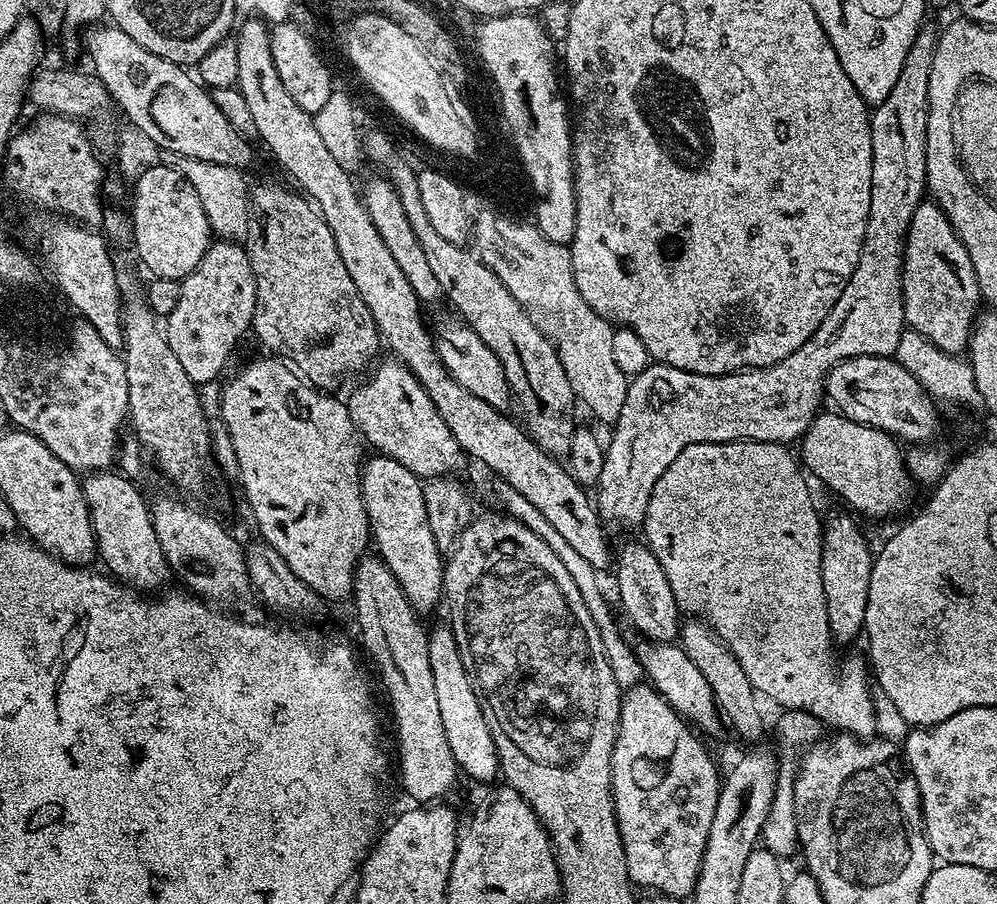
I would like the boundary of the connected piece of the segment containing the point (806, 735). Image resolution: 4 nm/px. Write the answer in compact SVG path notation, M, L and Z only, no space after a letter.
M785 709L781 711L776 722L776 757L777 757L777 781L778 802L773 803L769 820L764 825L762 833L763 845L780 858L794 852L797 849L797 822L796 807L794 806L794 782L797 781L798 770L809 749L824 736L824 725L821 720L814 718L808 711L794 711Z

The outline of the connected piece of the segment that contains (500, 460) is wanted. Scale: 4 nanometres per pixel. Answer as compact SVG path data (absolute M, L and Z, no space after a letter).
M259 18L245 19L245 24L235 33L236 49L238 50L238 78L236 84L242 97L246 98L246 103L250 108L251 117L257 126L259 143L264 143L272 151L272 156L297 180L299 191L309 197L318 209L320 216L330 226L334 234L334 246L338 246L338 254L342 254L342 262L346 266L346 271L350 273L350 278L354 286L358 286L358 295L362 302L370 310L370 314L376 323L376 329L380 331L381 341L392 350L391 355L400 360L418 378L418 382L430 394L430 400L442 414L442 422L450 428L450 434L458 442L460 451L472 456L476 460L481 460L494 477L509 483L510 486L518 490L522 497L531 502L535 509L542 512L547 519L566 538L567 544L575 549L576 553L586 561L590 562L597 570L611 565L614 560L614 548L608 545L608 536L604 533L606 528L605 521L600 519L600 513L596 511L595 503L590 499L589 493L581 488L580 483L573 478L571 472L557 457L549 456L543 452L537 444L528 437L527 432L519 423L516 424L501 409L490 406L490 402L482 402L466 386L458 386L454 378L446 370L442 358L436 353L436 341L430 328L424 325L424 316L420 299L410 290L410 282L406 282L406 274L402 274L398 262L390 255L390 249L386 247L386 242L382 242L382 234L374 226L370 218L368 208L364 205L361 193L358 191L358 184L352 181L353 177L330 154L330 150L322 142L322 137L318 135L318 126L313 113L302 110L294 98L290 98L286 86L282 86L282 78L278 78L278 66L274 66L274 54L270 50L270 28L265 21Z

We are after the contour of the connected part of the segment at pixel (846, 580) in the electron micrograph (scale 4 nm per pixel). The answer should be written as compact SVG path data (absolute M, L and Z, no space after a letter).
M847 515L832 516L829 520L827 517L822 546L822 590L826 594L826 616L837 645L850 643L864 631L866 598L870 598L870 570L874 559L874 548L868 545L863 530L856 525L857 517Z

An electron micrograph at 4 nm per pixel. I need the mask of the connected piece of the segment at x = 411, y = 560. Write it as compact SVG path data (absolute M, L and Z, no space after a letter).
M372 454L365 459L360 474L360 485L364 495L364 509L368 515L370 540L381 560L398 578L398 586L406 594L410 606L418 614L432 612L441 607L444 594L444 565L438 542L430 531L426 518L426 498L422 498L424 485L402 462L383 454Z

